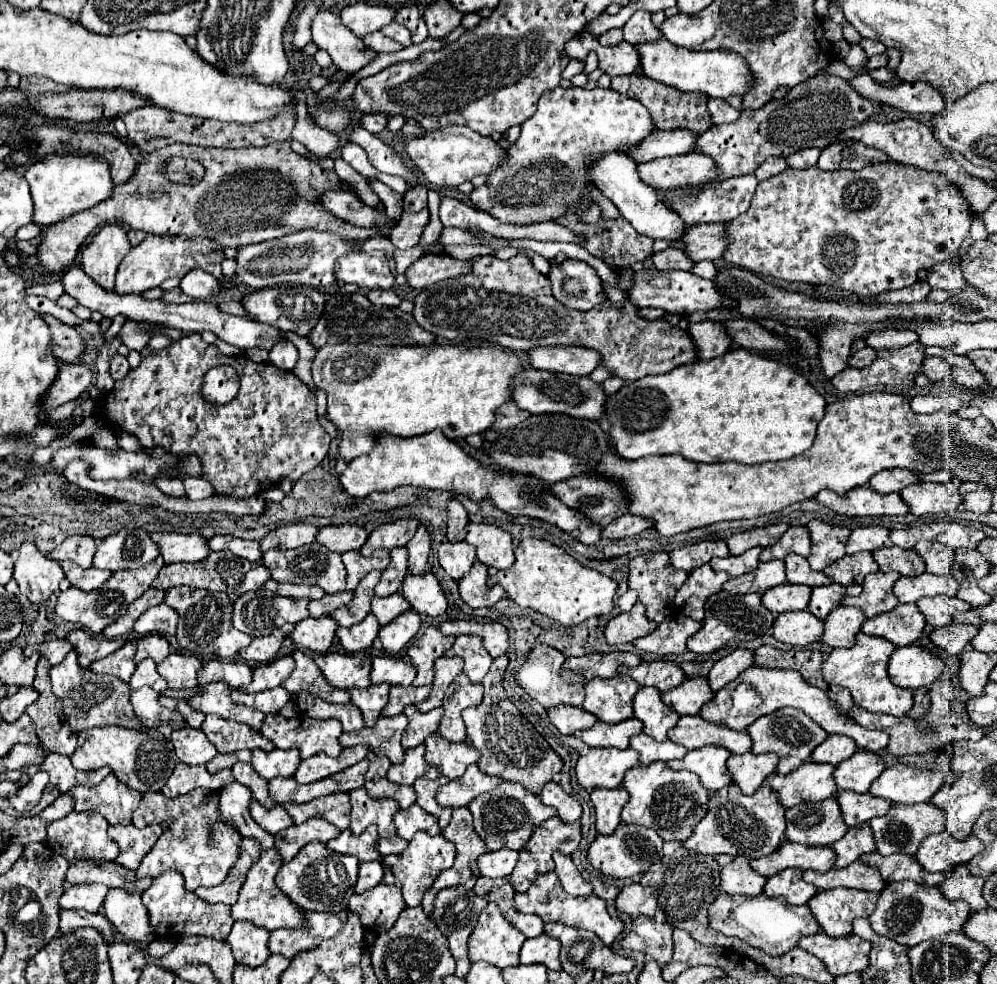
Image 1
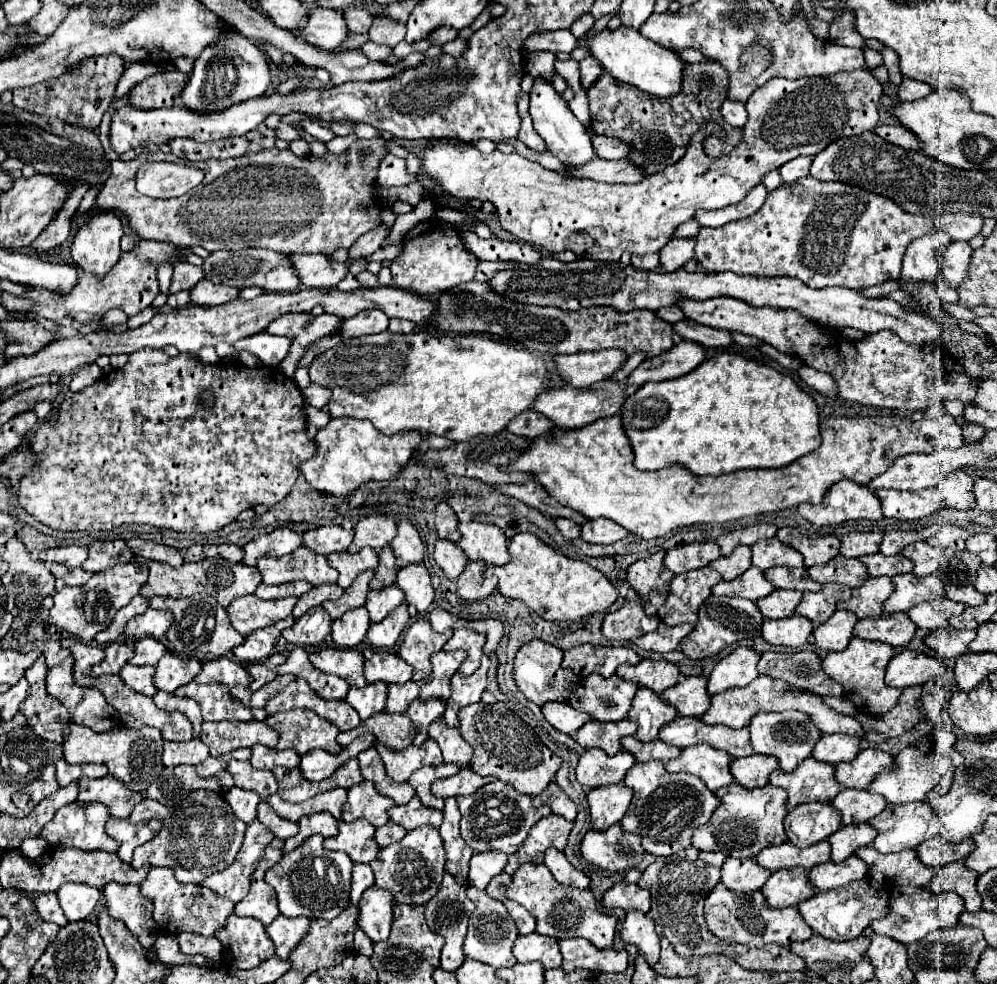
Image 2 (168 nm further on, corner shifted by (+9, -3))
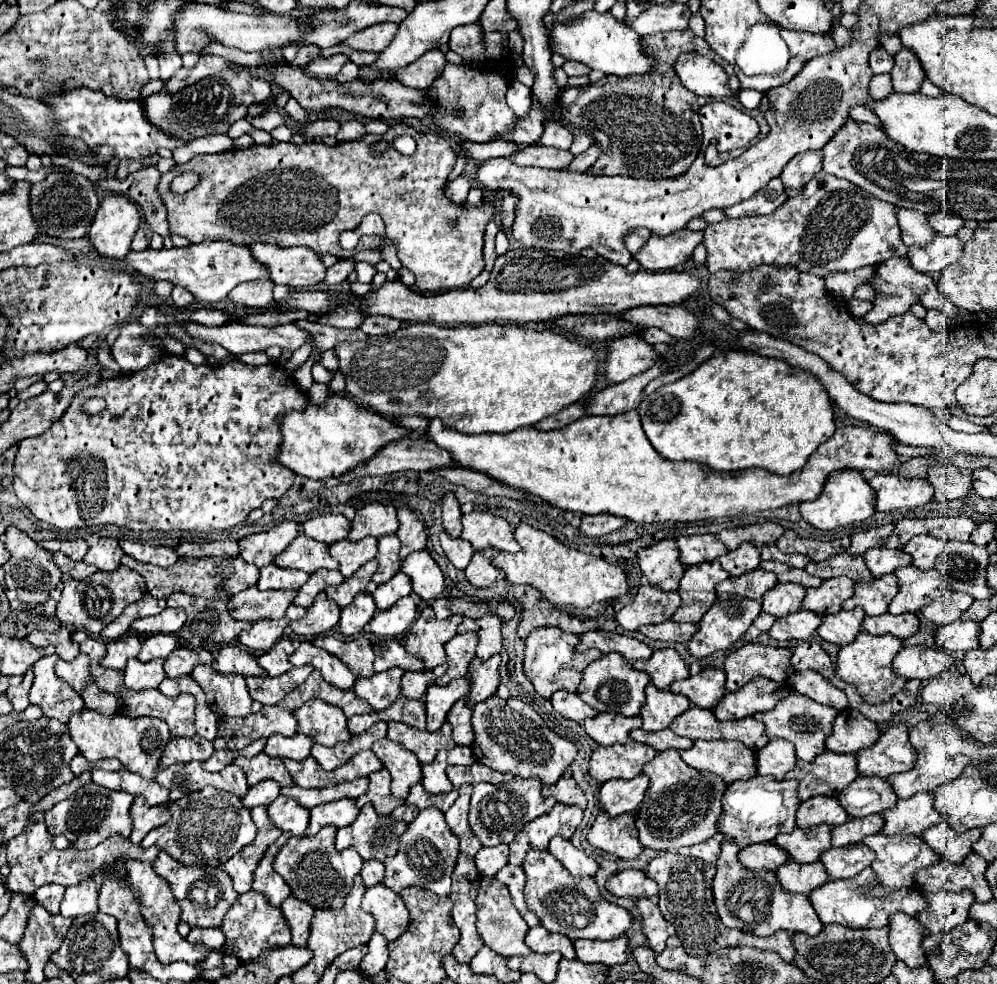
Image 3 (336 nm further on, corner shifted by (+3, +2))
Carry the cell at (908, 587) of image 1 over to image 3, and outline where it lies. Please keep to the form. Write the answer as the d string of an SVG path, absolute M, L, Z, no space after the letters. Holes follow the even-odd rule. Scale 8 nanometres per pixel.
M914 566L898 568L898 594L890 602L888 612L890 614L904 614L904 612L916 612L928 604L932 604L940 596L948 596L952 588L944 584L940 572L936 570L918 570Z

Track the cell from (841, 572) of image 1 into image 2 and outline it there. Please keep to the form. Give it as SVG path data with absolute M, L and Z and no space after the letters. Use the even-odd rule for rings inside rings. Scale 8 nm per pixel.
M834 557L834 561L828 561L826 565L810 567L806 569L808 575L818 583L842 583L848 587L860 587L868 581L866 565L860 559L848 559L848 557Z

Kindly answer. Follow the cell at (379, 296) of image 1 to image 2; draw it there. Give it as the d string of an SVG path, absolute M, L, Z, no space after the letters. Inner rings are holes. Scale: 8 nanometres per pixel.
M364 311L358 313L352 319L346 319L342 325L342 333L340 337L334 335L336 343L344 341L344 339L352 339L352 337L360 337L360 335L370 335L370 333L380 333L388 329L388 317L382 311Z

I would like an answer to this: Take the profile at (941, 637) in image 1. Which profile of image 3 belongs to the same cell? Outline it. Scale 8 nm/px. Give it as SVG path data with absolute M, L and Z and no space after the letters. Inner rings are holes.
M956 620L954 624L942 626L936 632L936 644L948 652L968 652L972 648L978 648L978 636L980 636L978 622Z

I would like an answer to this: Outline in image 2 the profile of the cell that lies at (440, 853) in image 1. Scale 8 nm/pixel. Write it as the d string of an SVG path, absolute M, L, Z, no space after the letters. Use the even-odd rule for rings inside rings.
M422 825L418 829L408 831L402 841L380 849L378 857L370 863L370 867L376 877L376 887L388 889L398 903L426 905L426 901L430 901L430 897L434 897L440 889L444 863L446 853L438 829L434 829L432 825Z

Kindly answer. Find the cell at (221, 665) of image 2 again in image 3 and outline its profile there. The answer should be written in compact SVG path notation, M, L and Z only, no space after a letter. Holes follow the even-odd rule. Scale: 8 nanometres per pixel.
M224 646L218 658L212 662L212 668L220 674L240 674L240 676L266 676L266 672L258 666L256 656L240 646Z

